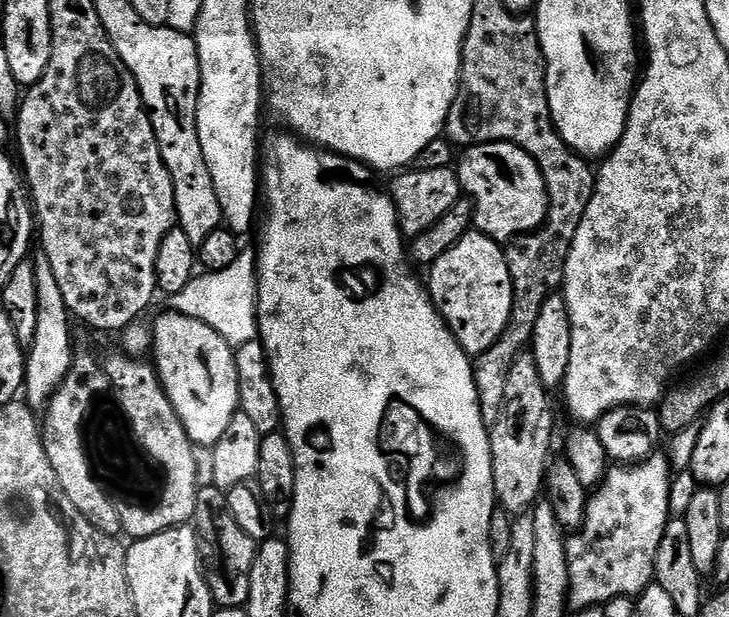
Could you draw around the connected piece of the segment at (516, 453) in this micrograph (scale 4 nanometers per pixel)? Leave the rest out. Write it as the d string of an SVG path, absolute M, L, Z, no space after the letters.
M521 355L511 365L505 391L506 405L498 416L500 425L493 427L490 432L494 466L492 483L497 501L508 514L527 513L528 507L542 496L548 469L554 460L552 435L556 432L556 416L548 409L548 396L544 393L540 372L531 360L533 357L528 356Z

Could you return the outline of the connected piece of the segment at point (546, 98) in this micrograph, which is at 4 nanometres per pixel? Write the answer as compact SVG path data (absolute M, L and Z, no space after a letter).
M512 10L505 11L496 12L493 16L473 15L468 37L464 39L462 92L463 95L468 95L464 100L464 132L469 136L469 141L477 144L507 140L510 144L528 149L540 161L545 177L552 178L563 164L566 171L572 172L586 162L568 147L565 137L554 127L550 103L550 73L544 59L544 47L540 45L536 21Z

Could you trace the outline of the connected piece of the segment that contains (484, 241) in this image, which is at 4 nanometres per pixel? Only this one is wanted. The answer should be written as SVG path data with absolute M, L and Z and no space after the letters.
M469 230L432 265L430 295L465 352L479 354L496 347L512 323L514 281L501 241L483 230Z

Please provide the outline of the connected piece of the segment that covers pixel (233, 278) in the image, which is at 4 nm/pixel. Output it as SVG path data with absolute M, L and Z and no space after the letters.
M237 262L215 273L209 284L204 284L203 275L197 274L192 277L192 281L180 292L171 297L171 307L179 312L181 316L189 316L195 320L203 320L212 329L219 332L225 340L233 345L239 346L257 339L258 318L240 299L248 296L252 292L252 280L244 276L243 263Z

